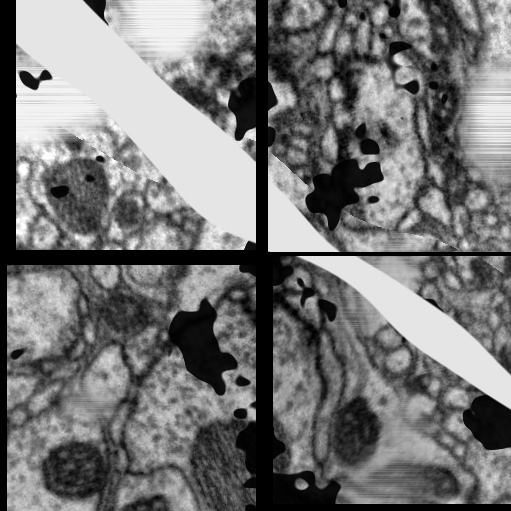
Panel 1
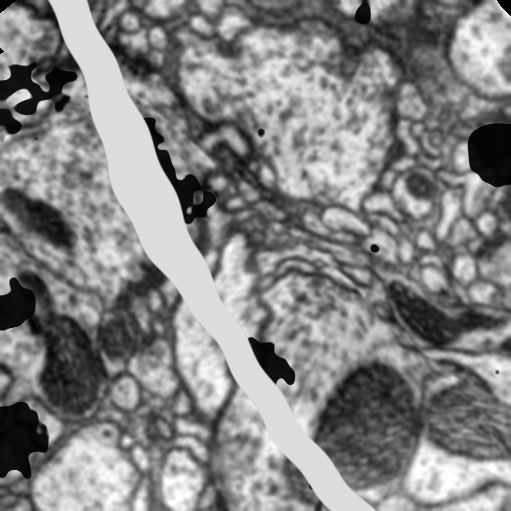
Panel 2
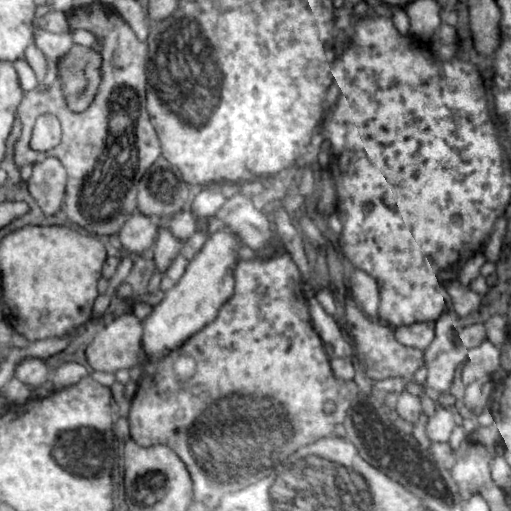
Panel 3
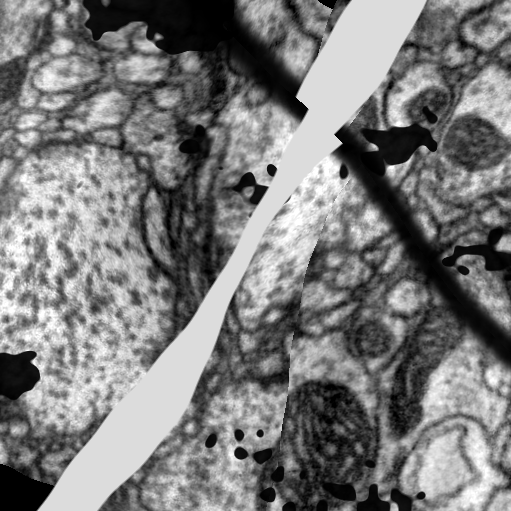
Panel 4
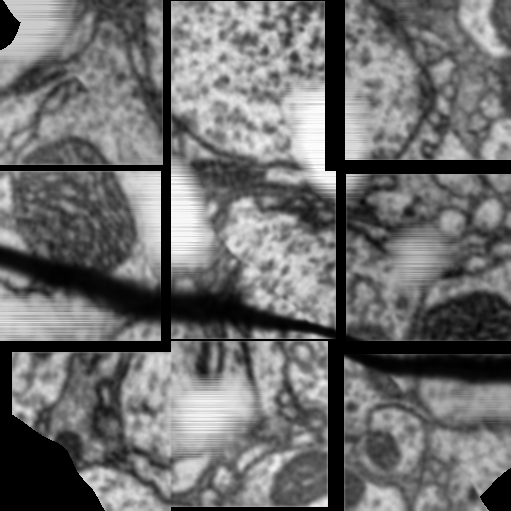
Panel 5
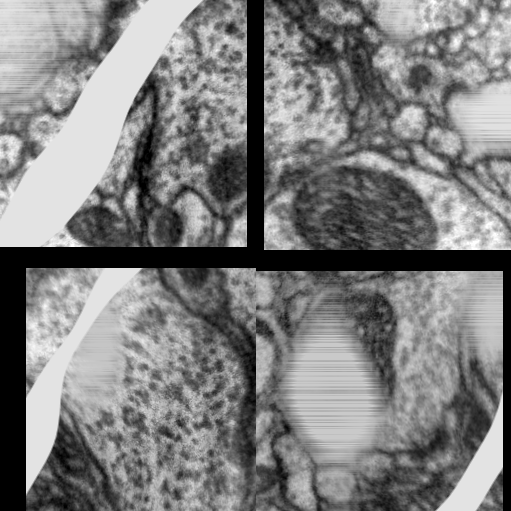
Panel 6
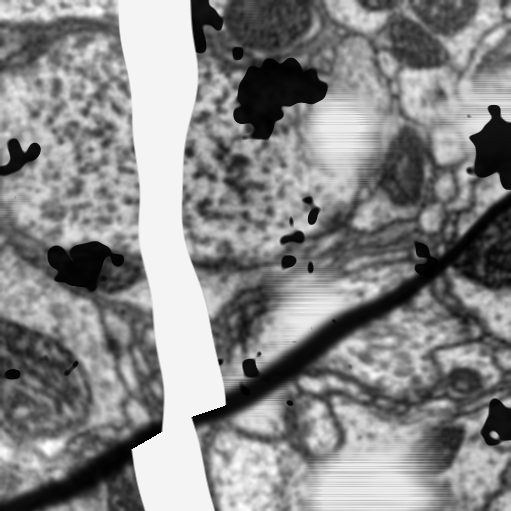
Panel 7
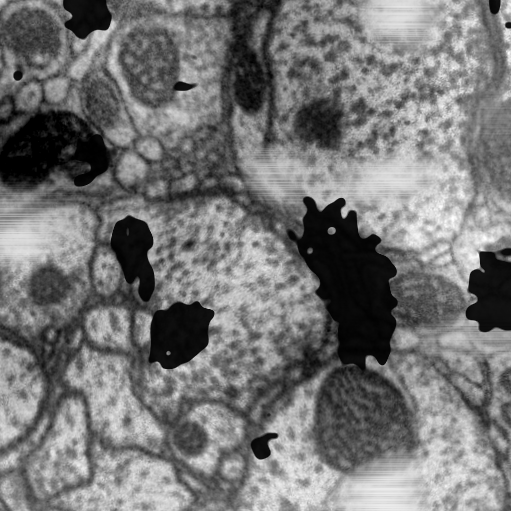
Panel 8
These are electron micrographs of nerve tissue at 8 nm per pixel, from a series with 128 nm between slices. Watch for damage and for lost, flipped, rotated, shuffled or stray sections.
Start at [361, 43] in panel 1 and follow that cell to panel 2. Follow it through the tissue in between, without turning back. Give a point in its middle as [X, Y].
[197, 22]

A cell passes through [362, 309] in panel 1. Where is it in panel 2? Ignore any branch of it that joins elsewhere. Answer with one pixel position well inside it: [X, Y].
[338, 219]

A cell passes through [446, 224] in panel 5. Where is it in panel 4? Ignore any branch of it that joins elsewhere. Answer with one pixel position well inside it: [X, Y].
[168, 98]

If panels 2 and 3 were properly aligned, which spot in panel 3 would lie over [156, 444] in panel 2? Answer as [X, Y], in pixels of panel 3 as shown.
[124, 301]

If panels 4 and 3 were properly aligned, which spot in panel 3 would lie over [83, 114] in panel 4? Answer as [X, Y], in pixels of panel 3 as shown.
[456, 356]

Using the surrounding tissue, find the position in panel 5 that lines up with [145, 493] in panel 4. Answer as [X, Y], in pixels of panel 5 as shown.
[110, 22]

